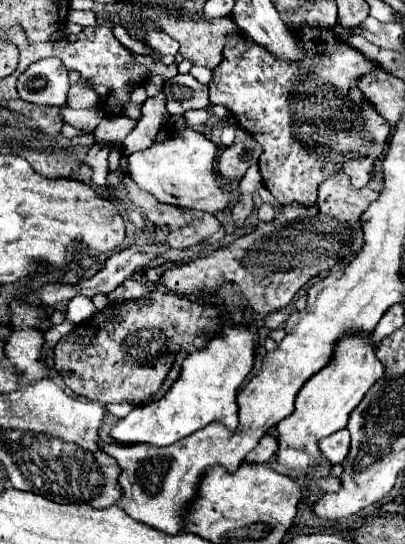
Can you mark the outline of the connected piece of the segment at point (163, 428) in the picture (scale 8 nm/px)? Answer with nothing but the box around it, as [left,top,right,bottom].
[109,328,253,446]

